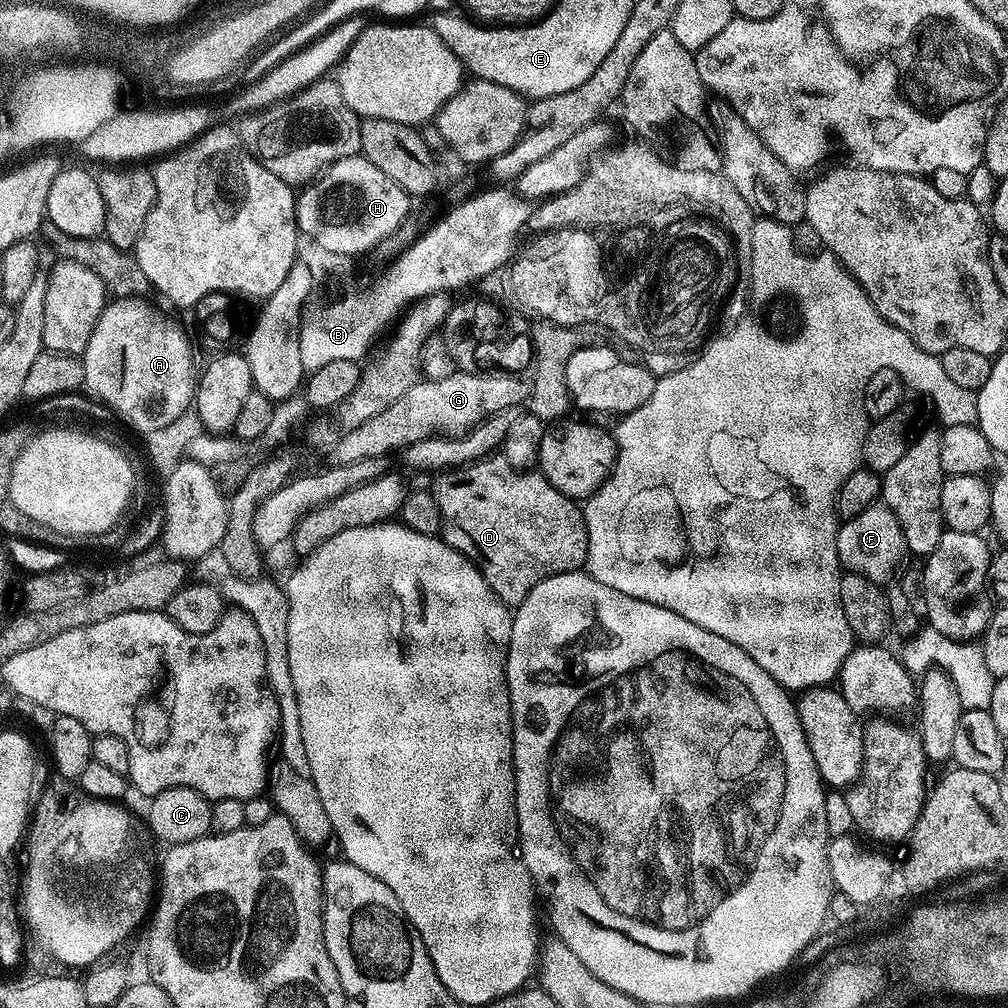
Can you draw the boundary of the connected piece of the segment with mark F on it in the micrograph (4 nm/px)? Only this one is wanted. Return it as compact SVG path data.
M883 502L871 504L862 510L862 514L858 514L858 518L843 521L836 529L836 545L840 563L848 572L857 572L881 586L888 584L897 575L906 560L902 526L898 526L898 518L894 518L892 511Z

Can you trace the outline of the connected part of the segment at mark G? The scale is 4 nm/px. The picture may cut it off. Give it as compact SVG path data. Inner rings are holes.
M453 372L445 375L440 380L421 379L420 383L410 386L398 402L394 402L382 414L374 414L370 422L362 422L358 430L350 430L350 434L340 437L340 441L334 445L334 452L339 463L349 464L358 462L362 458L374 458L375 456L388 456L399 450L407 450L411 444L417 444L426 439L427 436L438 436L441 434L463 434L469 428L479 424L481 420L489 416L496 416L499 412L516 410L516 407L527 401L530 384L523 375L513 372L476 372L462 373Z

